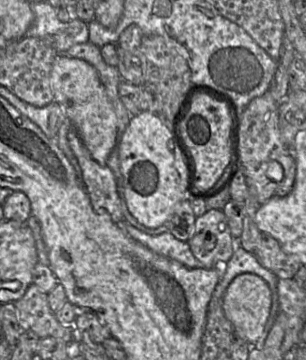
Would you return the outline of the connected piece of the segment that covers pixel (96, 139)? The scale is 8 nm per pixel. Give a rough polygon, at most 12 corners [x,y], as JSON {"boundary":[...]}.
{"boundary":[[58,54],[54,102],[107,165],[117,116],[96,68]]}

